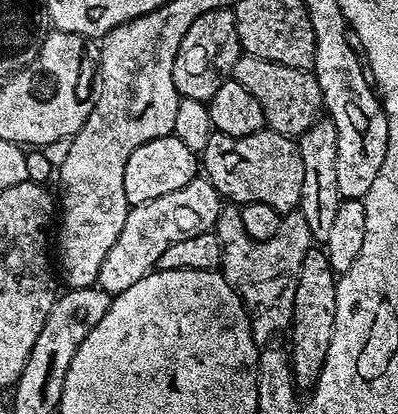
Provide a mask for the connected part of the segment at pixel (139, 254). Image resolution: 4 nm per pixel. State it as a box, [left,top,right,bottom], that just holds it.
[99,177,221,297]

